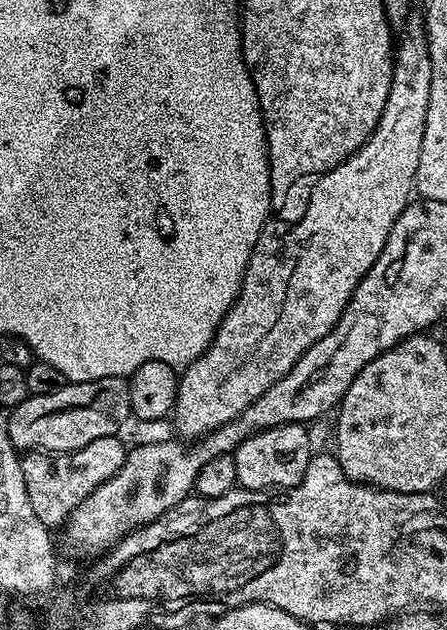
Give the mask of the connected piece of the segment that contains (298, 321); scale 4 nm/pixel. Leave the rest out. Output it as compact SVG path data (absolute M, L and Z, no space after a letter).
M409 18L404 36L399 36L392 65L392 88L386 97L382 117L372 136L344 163L315 180L308 195L304 216L285 235L276 232L275 222L265 223L246 265L244 280L234 305L218 325L210 345L179 376L176 405L170 416L176 422L175 434L184 441L195 441L234 421L270 385L274 385L342 317L354 289L378 261L394 221L406 209L414 191L418 153L422 153L422 133L426 133L426 105L430 105L430 49L424 25L419 18Z

